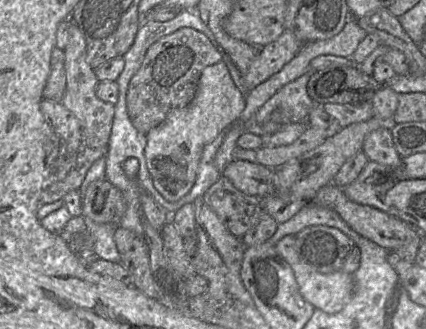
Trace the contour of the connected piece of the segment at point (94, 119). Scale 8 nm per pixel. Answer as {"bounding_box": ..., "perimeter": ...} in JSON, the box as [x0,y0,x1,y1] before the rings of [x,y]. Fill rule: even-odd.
{"bounding_box":[61,21,115,143],"perimeter":[[[72,21],[69,29],[69,40],[64,49],[64,54],[66,90],[61,103],[97,138],[108,143],[115,114],[115,105],[104,102],[97,97],[96,86],[99,80],[95,75],[95,71],[87,62],[86,40],[83,33]]]}

